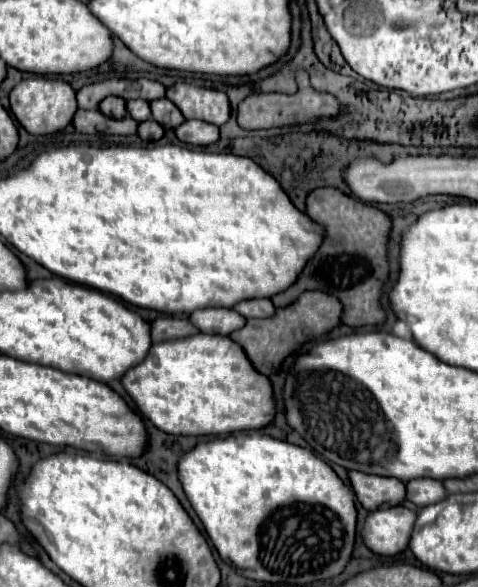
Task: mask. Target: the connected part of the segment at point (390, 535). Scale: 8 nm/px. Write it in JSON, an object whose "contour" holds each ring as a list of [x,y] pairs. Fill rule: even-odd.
{"contour":[[[402,505],[374,511],[368,515],[362,531],[364,543],[376,555],[386,555],[386,557],[398,555],[404,549],[408,549],[414,521],[416,513]]]}

